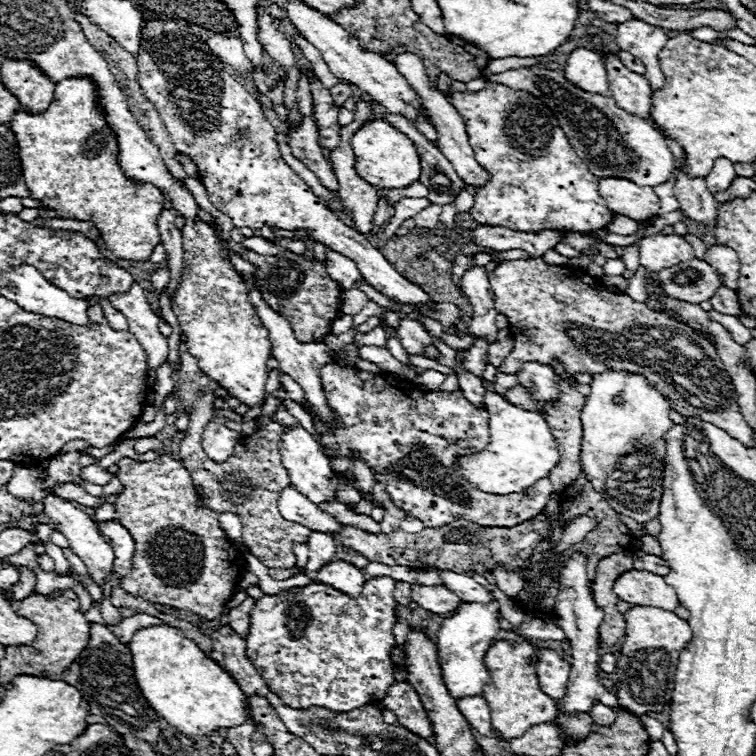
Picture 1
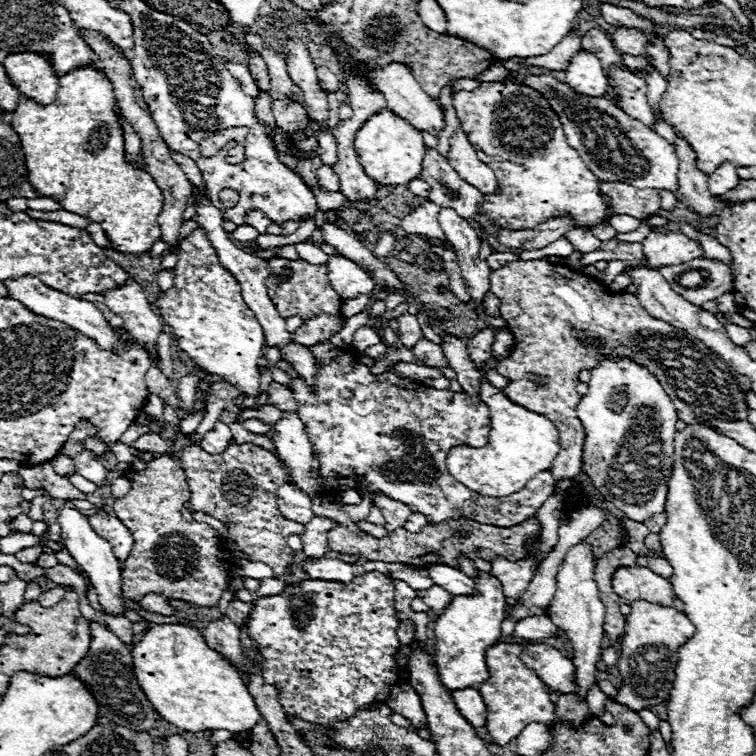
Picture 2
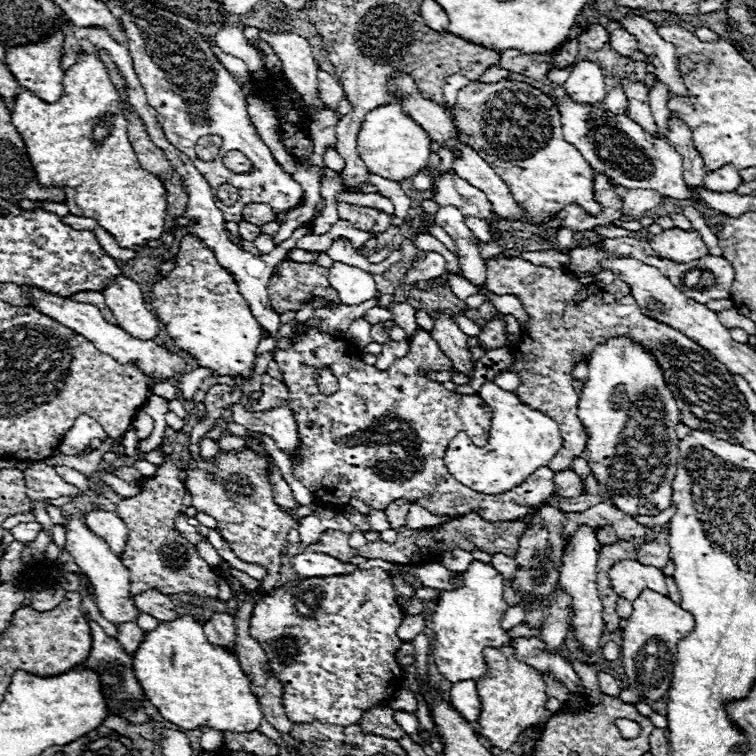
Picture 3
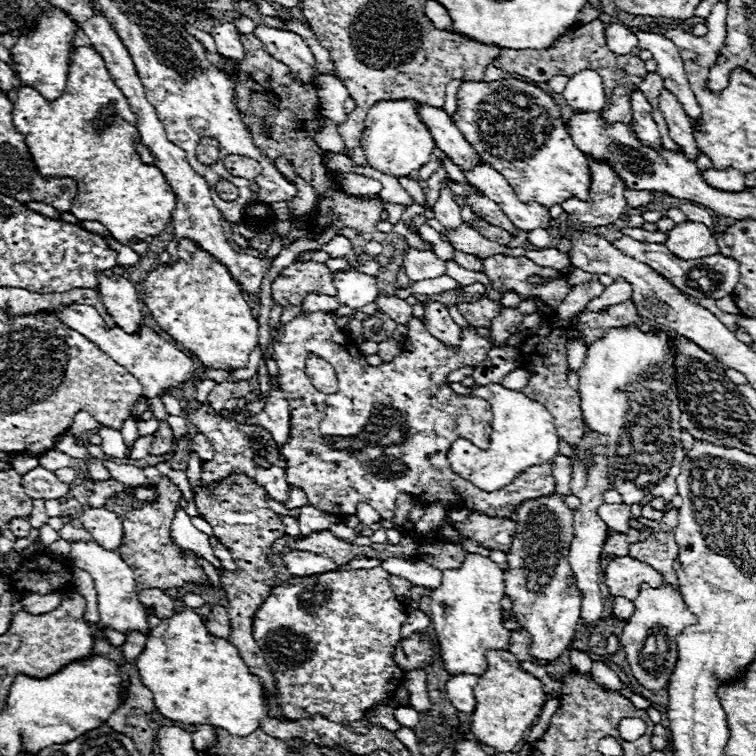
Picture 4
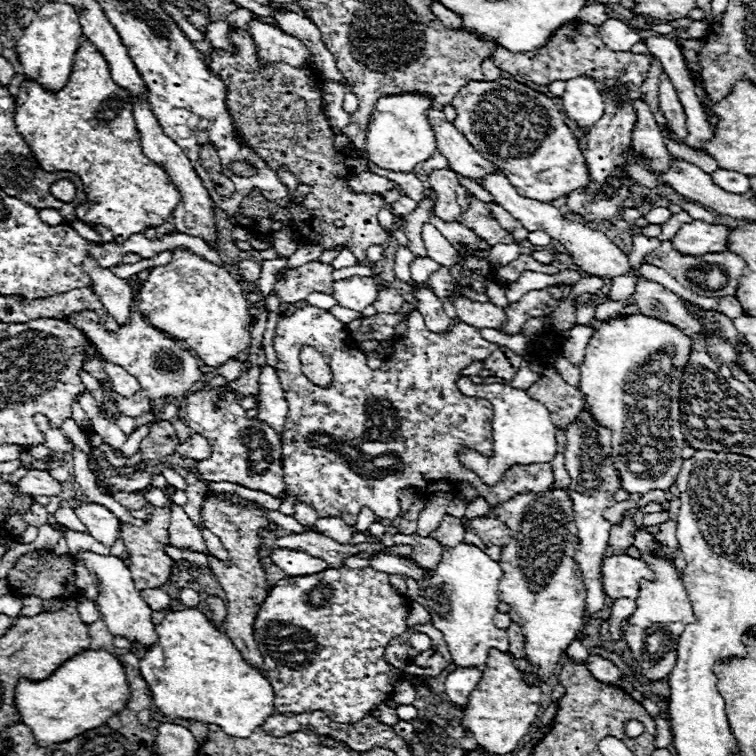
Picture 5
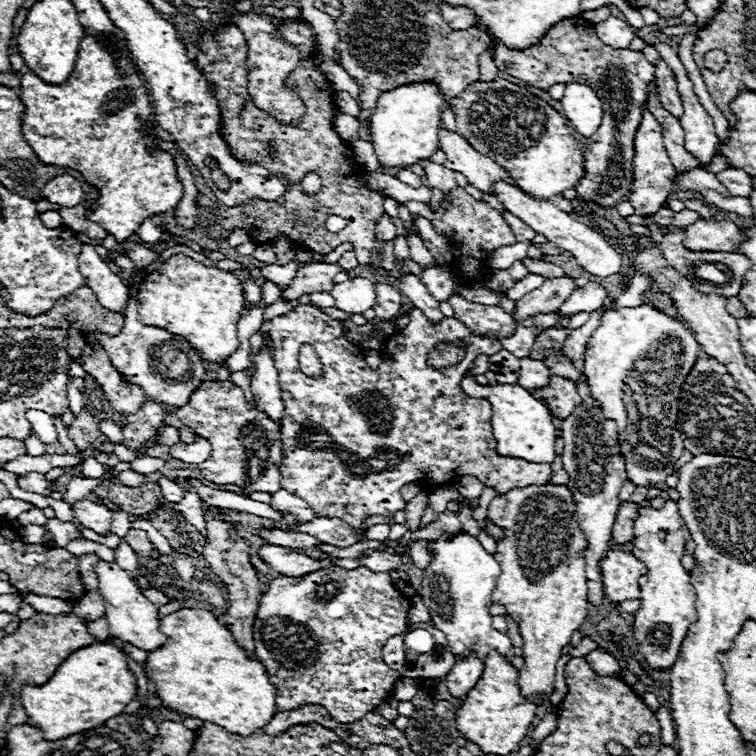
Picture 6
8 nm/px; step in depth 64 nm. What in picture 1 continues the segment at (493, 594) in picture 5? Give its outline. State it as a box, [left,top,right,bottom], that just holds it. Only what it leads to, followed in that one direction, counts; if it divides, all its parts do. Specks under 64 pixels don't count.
[436,596,500,698]

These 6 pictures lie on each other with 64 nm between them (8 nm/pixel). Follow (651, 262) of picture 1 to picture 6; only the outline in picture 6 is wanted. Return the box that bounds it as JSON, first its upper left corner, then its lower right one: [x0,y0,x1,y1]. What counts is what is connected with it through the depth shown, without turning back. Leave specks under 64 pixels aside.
[684,220,744,252]

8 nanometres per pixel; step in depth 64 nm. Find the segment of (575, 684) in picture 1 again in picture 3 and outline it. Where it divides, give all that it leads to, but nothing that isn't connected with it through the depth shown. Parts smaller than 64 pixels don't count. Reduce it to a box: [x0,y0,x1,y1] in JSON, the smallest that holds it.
[560,526,604,656]

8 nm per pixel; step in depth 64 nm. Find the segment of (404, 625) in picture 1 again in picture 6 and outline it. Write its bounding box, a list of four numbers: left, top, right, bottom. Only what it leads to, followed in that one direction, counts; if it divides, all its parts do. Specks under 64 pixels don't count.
[408,596,430,624]

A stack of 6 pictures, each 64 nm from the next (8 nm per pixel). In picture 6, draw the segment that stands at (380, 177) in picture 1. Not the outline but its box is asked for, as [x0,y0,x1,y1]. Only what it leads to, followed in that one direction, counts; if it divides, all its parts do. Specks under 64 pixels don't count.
[372,82,446,166]

